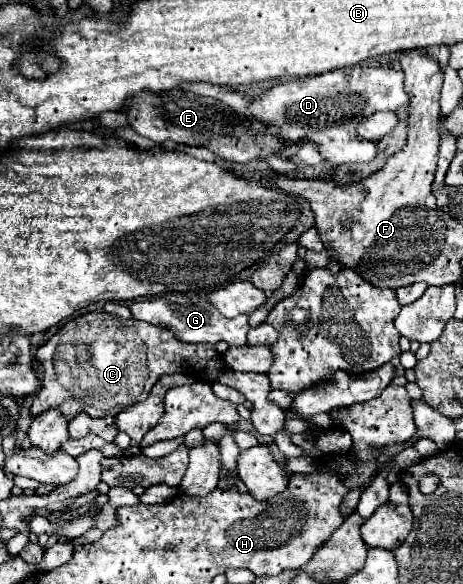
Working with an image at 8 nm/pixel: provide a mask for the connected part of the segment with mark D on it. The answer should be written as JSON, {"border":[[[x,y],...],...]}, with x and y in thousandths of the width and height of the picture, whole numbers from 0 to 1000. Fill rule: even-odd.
{"border":[[[741,115],[724,118],[698,128],[680,132],[650,132],[650,135],[629,135],[616,142],[594,146],[590,152],[572,156],[564,166],[555,166],[538,180],[538,193],[559,204],[564,211],[594,217],[598,231],[624,245],[667,238],[672,245],[689,245],[689,259],[702,276],[711,276],[719,286],[737,279],[788,279],[806,276],[814,265],[814,248],[771,235],[771,211],[780,211],[788,200],[806,197],[810,190],[853,190],[857,183],[883,176],[883,163],[875,159],[875,128],[866,118],[853,115]]]}

